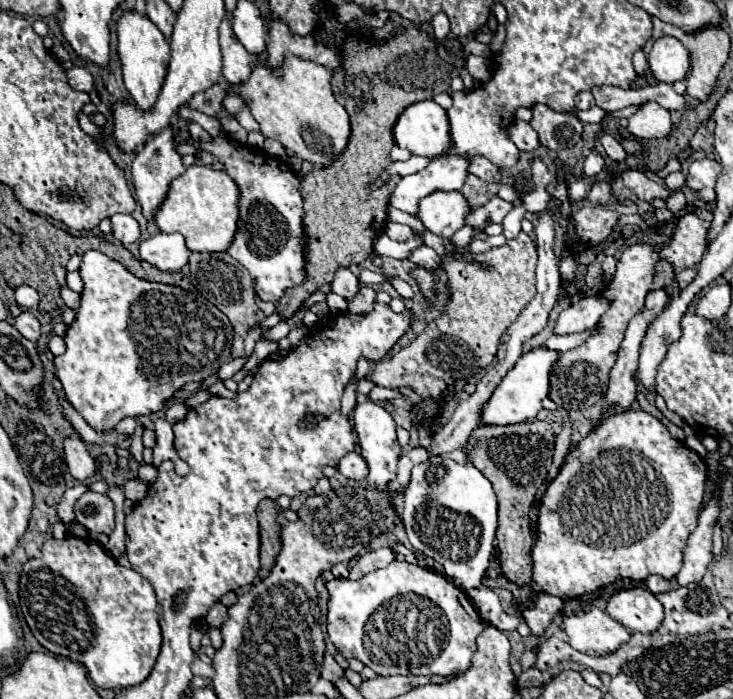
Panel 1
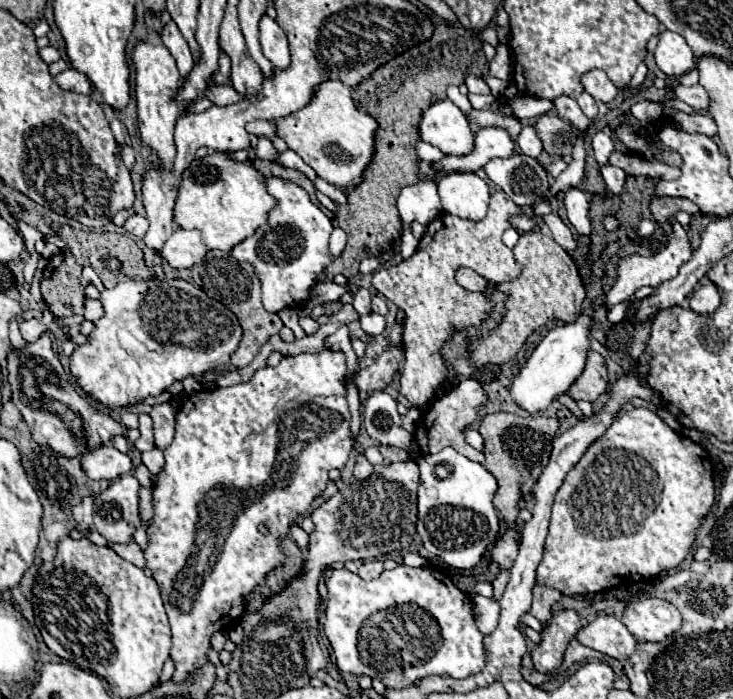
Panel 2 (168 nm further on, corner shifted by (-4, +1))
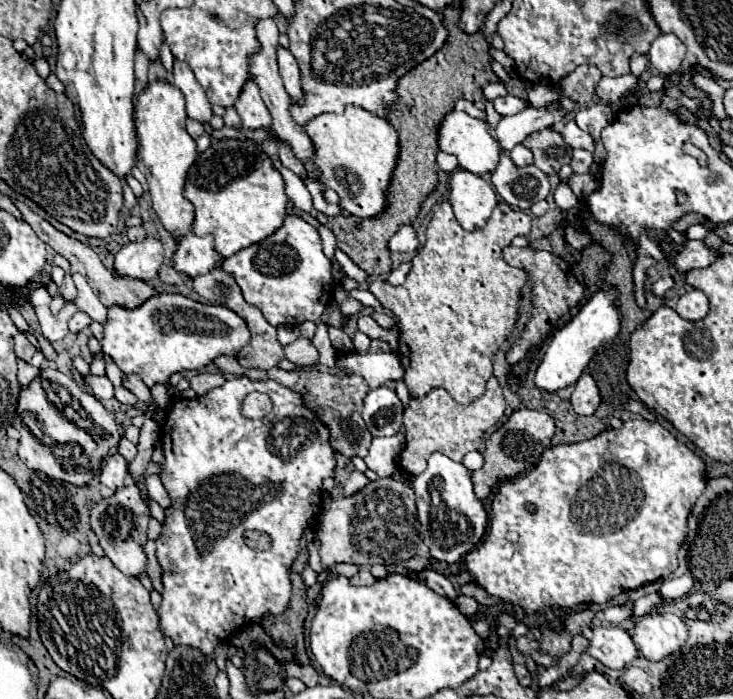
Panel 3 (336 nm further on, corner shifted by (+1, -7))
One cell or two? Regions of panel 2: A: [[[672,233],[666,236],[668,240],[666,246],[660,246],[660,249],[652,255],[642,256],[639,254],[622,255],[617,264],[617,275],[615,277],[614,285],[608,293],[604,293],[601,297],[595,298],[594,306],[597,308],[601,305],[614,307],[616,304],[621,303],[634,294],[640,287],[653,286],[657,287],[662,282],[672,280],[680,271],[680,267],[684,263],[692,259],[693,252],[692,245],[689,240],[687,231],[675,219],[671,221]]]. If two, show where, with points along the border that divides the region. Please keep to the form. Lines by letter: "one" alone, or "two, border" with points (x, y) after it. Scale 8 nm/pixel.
A: one

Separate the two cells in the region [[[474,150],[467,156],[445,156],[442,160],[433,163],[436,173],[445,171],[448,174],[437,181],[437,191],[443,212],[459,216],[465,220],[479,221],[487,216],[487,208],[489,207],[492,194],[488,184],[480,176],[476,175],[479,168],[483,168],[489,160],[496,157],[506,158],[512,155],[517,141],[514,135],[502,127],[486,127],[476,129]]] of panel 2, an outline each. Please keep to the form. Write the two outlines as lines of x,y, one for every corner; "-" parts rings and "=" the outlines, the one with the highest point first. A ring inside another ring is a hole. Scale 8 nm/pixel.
486,127
476,129
474,150
467,156
445,156
442,160
433,163
436,173
476,173
489,160
496,157
506,158
512,155
517,141
514,135
502,127
=
448,173
437,181
437,191
443,212
473,221
487,216
492,194
476,173

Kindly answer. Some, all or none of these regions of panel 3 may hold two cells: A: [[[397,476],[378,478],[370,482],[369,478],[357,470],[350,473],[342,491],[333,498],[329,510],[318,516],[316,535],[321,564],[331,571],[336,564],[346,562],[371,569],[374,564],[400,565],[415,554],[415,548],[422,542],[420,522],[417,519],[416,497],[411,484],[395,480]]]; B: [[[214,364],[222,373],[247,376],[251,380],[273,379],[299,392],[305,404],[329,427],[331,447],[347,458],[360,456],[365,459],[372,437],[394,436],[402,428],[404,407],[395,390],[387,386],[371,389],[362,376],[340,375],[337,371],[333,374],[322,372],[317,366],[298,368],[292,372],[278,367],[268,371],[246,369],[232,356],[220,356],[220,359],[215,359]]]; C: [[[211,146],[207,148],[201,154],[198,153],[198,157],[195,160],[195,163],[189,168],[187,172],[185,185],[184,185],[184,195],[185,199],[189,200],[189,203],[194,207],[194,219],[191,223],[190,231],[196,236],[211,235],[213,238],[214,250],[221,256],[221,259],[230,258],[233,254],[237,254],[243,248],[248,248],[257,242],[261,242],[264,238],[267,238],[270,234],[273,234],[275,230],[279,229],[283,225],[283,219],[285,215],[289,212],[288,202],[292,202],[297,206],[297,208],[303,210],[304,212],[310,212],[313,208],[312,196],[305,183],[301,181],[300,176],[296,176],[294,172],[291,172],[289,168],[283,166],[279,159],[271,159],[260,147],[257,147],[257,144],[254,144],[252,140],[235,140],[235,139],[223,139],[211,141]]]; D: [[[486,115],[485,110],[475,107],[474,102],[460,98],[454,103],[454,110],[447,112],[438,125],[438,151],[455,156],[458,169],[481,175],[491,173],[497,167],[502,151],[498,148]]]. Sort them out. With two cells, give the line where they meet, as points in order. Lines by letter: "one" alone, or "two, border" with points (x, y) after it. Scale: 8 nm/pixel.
A: two, border (369, 480), (364, 486), (350, 495), (340, 494)
B: two, border (372, 389), (363, 398), (360, 411), (361, 419), (372, 436)
C: two, border (272, 159), (272, 167), (281, 176), (283, 189), (290, 200)
D: two, border (454, 109), (464, 111), (472, 117), (477, 117), (487, 123)

